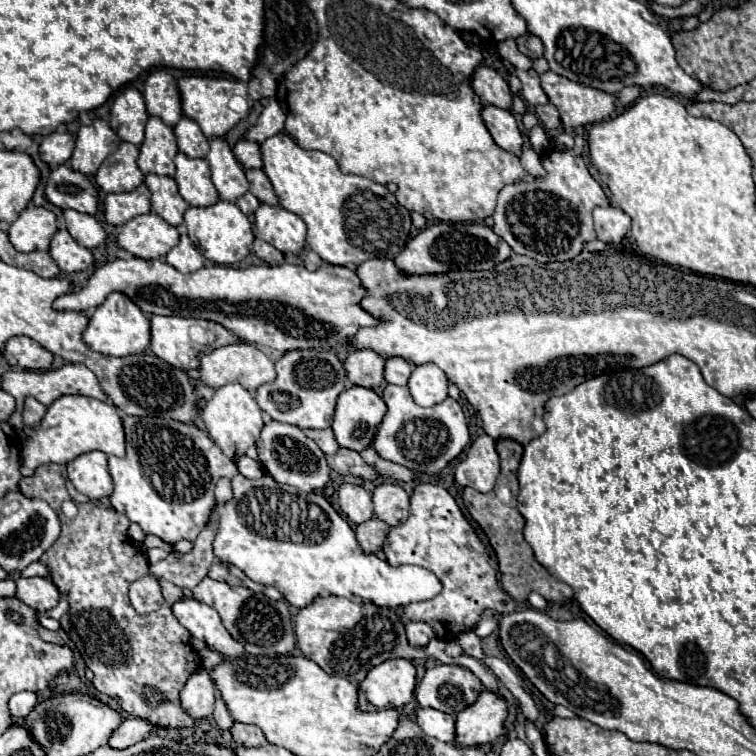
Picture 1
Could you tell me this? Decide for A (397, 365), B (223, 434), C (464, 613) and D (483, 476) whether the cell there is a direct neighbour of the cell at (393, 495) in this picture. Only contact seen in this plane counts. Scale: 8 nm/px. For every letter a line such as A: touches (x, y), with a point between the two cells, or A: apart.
A: apart
B: apart
C: touches (407, 515)
D: apart

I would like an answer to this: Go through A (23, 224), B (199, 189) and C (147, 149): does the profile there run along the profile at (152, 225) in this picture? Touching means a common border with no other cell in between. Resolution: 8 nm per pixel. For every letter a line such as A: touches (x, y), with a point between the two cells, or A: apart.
A: apart
B: apart
C: apart

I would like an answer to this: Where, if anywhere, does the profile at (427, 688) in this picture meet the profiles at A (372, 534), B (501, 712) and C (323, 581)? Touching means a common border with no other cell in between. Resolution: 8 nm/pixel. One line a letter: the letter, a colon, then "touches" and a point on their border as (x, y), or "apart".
A: apart
B: touches (471, 703)
C: apart

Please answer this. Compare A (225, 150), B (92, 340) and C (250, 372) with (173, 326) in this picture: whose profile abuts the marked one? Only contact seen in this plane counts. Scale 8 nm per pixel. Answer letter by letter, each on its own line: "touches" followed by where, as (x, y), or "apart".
A: apart
B: touches (150, 331)
C: touches (213, 349)

